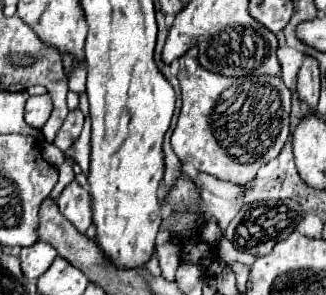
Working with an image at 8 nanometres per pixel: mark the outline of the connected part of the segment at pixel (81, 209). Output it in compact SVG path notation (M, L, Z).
M72 181L58 197L58 207L62 215L72 221L74 227L78 227L80 233L86 233L86 229L92 225L92 207L90 207L90 195Z

